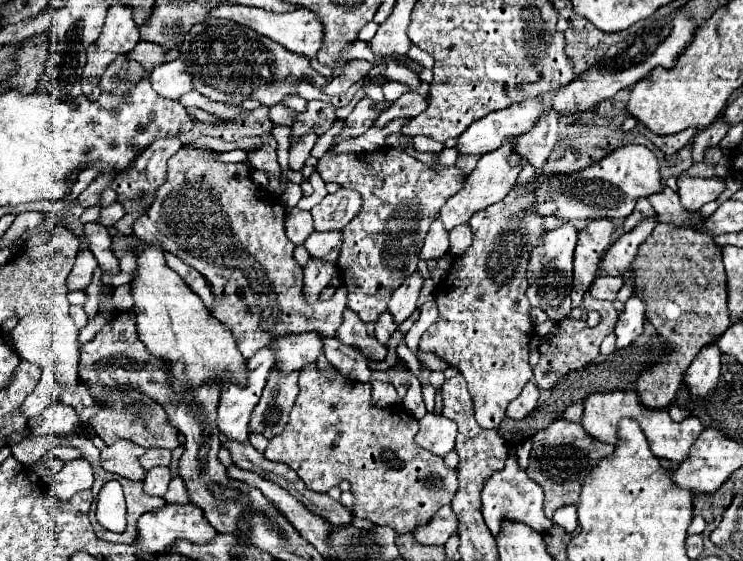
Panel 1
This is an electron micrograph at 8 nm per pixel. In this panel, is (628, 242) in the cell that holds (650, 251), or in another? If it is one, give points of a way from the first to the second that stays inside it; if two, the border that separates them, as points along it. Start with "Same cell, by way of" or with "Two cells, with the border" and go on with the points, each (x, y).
Two cells, with the border (633, 294), (633, 272), (631, 271), (633, 259), (637, 256), (641, 243), (651, 235), (653, 229), (660, 222)

